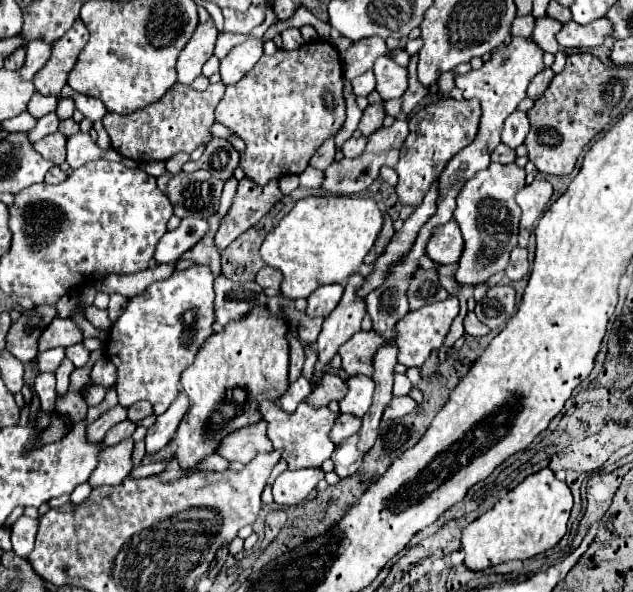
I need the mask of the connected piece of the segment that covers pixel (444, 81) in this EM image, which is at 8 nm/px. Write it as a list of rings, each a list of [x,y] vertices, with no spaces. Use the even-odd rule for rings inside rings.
[[[452,72],[442,74],[442,76],[438,78],[438,88],[440,88],[442,96],[452,96],[452,90],[456,88],[456,86],[454,86],[454,74],[452,74]]]

